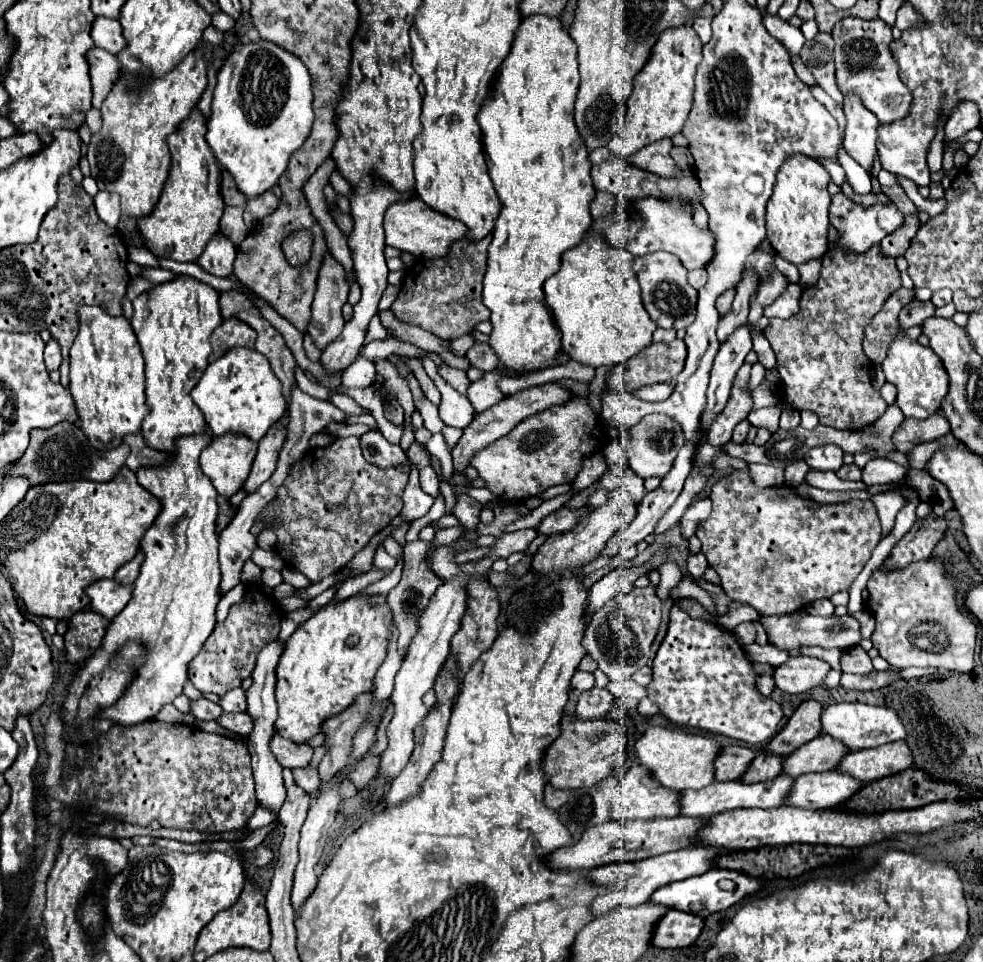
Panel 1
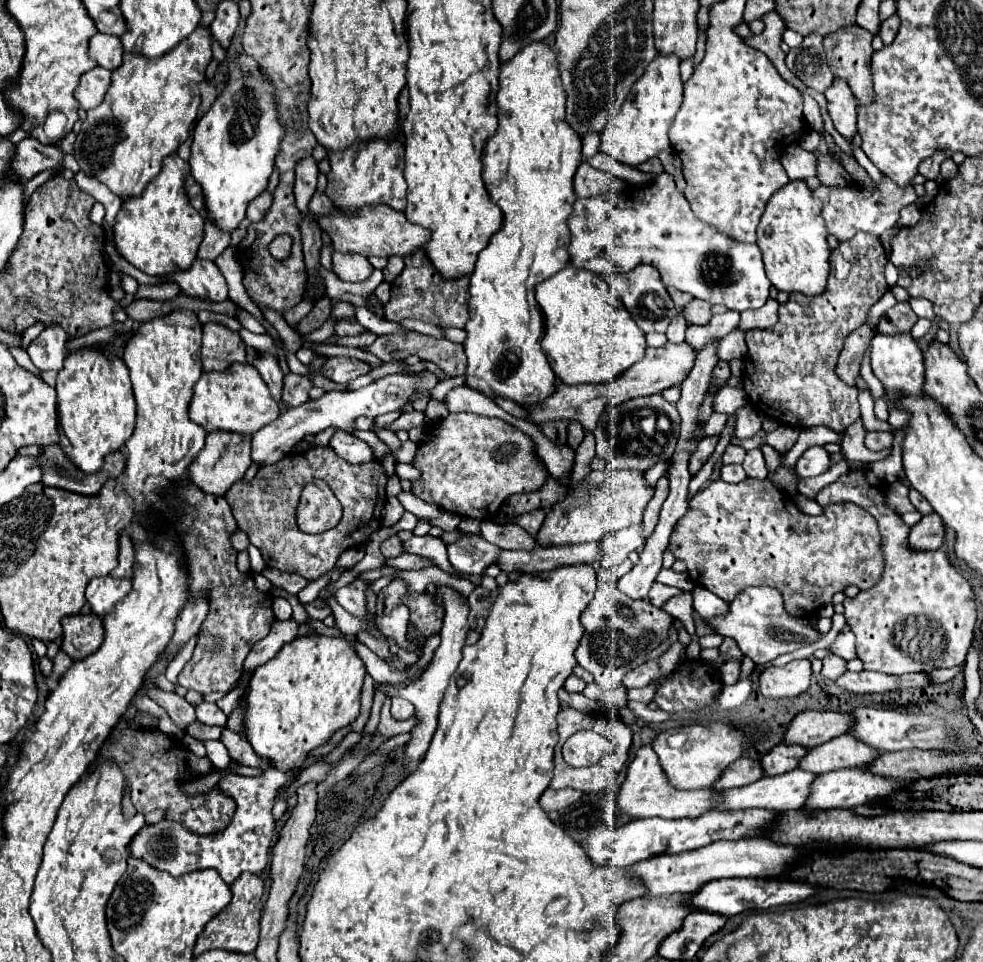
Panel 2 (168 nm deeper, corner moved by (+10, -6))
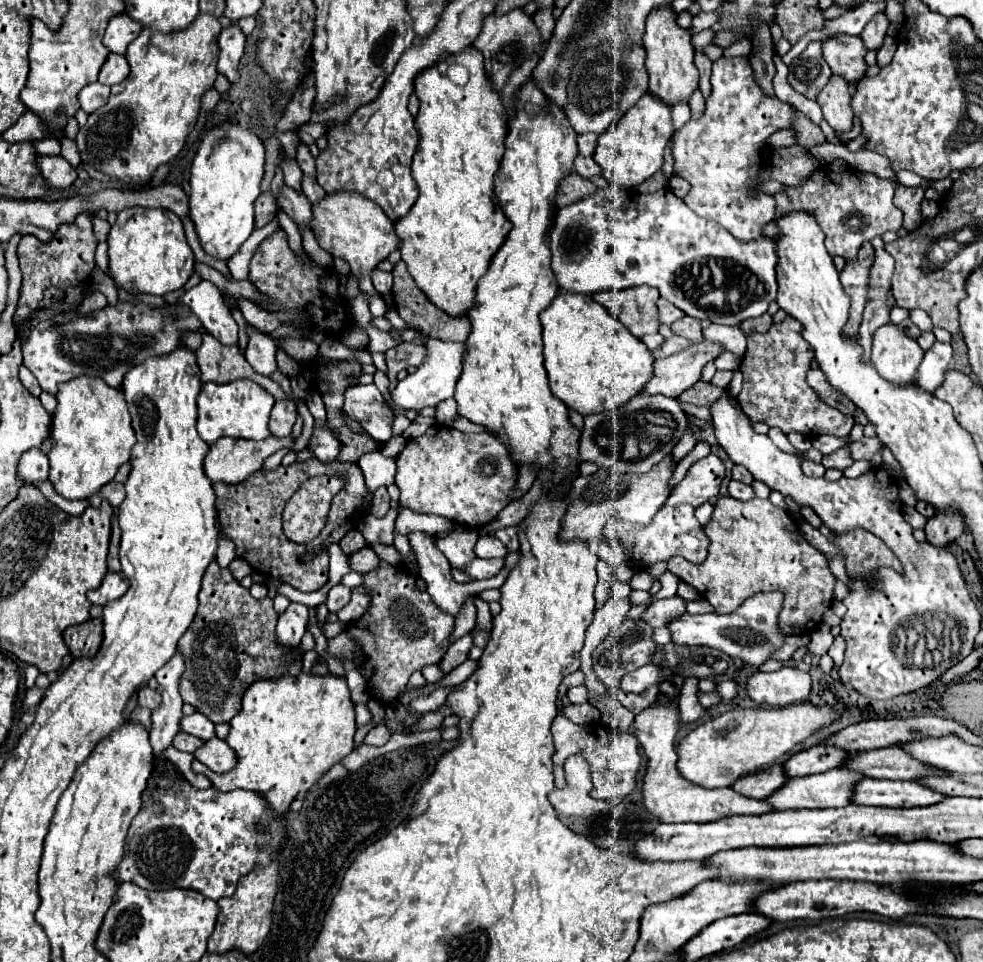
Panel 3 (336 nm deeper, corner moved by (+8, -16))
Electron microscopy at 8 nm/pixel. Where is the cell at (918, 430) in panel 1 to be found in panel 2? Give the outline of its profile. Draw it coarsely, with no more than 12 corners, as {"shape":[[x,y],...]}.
{"shape":[[868,432],[868,450],[890,450],[894,436],[890,432]]}

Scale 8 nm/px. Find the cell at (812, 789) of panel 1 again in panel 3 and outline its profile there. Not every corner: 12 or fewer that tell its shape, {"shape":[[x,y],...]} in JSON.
{"shape":[[864,778],[854,800],[862,806],[914,808],[946,794],[920,782]]}

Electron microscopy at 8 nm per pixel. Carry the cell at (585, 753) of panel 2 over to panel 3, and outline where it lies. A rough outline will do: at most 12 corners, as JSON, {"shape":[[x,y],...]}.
{"shape":[[582,756],[566,760],[566,788],[548,800],[560,816],[608,813],[612,804],[590,798]]}

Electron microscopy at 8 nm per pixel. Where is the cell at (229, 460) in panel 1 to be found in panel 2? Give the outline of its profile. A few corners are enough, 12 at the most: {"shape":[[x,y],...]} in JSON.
{"shape":[[208,434],[188,468],[208,494],[224,496],[252,464],[252,436]]}

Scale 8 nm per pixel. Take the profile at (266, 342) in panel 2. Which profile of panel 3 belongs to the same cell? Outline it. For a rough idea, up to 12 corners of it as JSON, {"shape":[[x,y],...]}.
{"shape":[[202,280],[180,304],[220,344],[238,344],[238,324],[222,292]]}

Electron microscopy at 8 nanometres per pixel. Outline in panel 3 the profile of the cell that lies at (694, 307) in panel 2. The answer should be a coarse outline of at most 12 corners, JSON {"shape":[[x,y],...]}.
{"shape":[[676,320],[670,330],[690,342],[702,340],[700,320]]}

